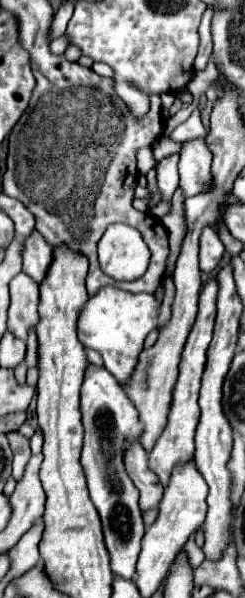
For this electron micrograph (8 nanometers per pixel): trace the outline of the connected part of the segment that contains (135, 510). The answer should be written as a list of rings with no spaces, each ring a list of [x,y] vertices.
[[[89,364],[85,370],[85,380],[81,386],[81,416],[85,426],[85,442],[81,452],[81,464],[87,474],[89,494],[99,512],[105,548],[109,552],[109,564],[113,574],[131,580],[135,574],[137,556],[141,552],[141,538],[145,534],[145,524],[139,510],[139,490],[131,482],[123,464],[123,446],[127,438],[139,440],[143,430],[139,422],[139,412],[127,398],[119,382],[111,378],[103,366]]]

